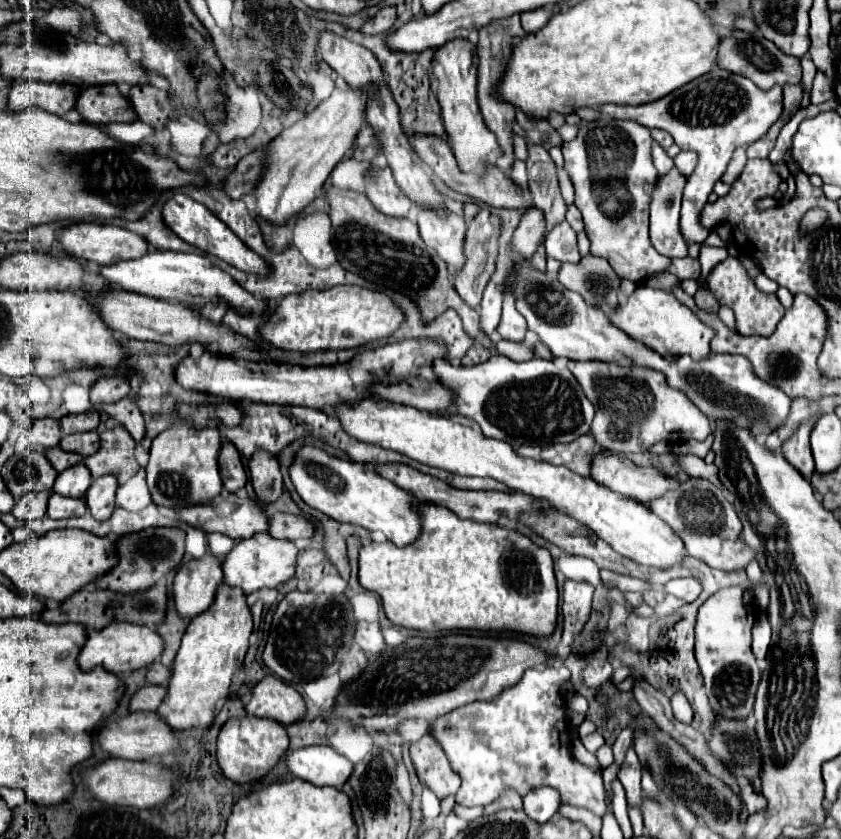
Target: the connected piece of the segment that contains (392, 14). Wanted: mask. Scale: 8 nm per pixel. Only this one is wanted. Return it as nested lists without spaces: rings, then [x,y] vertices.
[[[384,8],[362,26],[362,34],[384,34],[396,22],[396,8]]]

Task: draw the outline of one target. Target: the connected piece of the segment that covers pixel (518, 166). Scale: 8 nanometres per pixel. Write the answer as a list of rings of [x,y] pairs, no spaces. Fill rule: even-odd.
[[[516,160],[510,172],[510,178],[516,180],[518,184],[522,184],[522,188],[528,188],[528,176],[526,176],[526,164],[522,160]]]

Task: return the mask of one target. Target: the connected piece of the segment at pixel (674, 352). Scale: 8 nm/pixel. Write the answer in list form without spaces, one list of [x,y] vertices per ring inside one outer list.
[[[638,286],[636,292],[628,298],[626,304],[610,316],[612,324],[624,330],[630,338],[642,342],[646,348],[658,352],[664,358],[676,358],[682,354],[692,356],[694,360],[702,360],[710,356],[710,340],[716,332],[706,326],[690,308],[676,300],[674,294],[664,290],[654,290],[648,286]]]

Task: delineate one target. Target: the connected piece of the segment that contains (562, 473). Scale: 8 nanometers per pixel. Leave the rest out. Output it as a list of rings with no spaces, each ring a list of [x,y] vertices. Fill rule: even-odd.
[[[378,398],[364,400],[362,404],[342,404],[342,408],[336,408],[336,412],[342,428],[362,442],[396,450],[412,460],[418,460],[420,464],[442,468],[452,474],[490,476],[504,482],[512,490],[530,494],[534,498],[544,498],[554,510],[572,516],[580,524],[592,528],[618,554],[642,566],[666,570],[682,564],[688,558],[682,538],[664,520],[650,512],[648,506],[620,496],[610,488],[596,484],[592,478],[570,472],[568,468],[522,458],[510,444],[486,438],[480,426],[462,414],[430,414]]]

